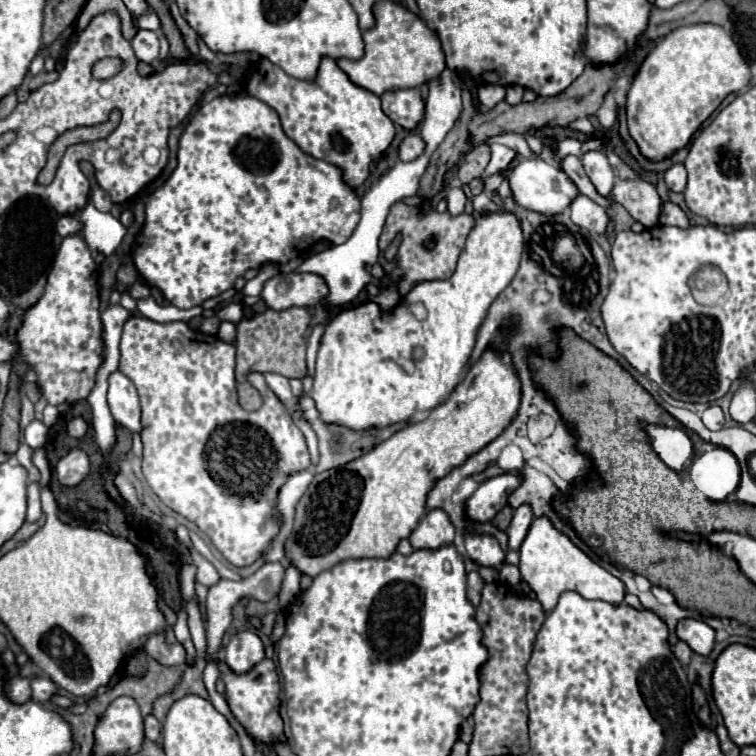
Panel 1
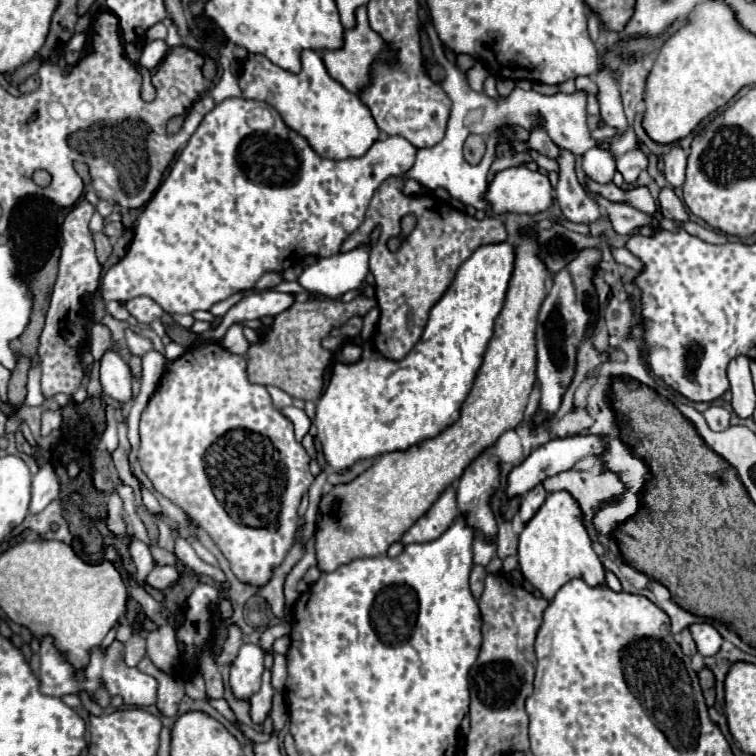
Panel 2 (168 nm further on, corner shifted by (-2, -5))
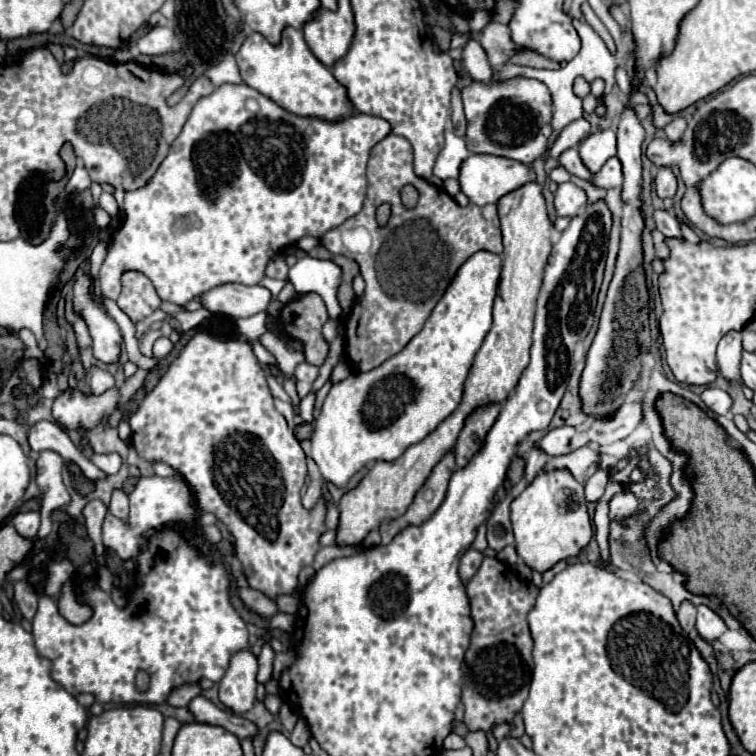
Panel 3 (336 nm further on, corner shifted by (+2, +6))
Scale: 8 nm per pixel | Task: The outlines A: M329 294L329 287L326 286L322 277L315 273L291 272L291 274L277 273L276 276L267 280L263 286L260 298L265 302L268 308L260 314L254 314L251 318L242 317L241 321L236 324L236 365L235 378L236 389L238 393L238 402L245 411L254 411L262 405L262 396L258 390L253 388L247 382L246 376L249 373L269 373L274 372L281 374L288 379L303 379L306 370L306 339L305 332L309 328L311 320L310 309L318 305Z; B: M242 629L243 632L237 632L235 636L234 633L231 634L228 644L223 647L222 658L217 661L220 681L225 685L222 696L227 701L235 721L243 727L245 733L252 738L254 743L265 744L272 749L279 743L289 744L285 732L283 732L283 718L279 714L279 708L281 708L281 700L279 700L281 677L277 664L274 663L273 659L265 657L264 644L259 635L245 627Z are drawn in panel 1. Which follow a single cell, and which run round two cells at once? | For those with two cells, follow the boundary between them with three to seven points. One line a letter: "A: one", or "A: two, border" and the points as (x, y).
A: two, border (268, 308), (279, 310), (291, 306), (299, 306), (309, 309)
B: two, border (222, 657), (226, 665), (238, 673), (246, 671), (255, 663), (265, 658)

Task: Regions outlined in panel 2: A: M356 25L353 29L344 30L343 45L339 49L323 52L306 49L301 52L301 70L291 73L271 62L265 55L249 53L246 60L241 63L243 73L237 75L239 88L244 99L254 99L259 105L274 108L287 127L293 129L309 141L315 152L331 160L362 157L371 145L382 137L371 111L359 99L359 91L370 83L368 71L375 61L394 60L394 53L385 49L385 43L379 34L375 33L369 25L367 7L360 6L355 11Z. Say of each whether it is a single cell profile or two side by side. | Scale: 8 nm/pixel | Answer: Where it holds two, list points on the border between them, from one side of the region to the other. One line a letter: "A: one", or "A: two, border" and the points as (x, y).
A: two, border (320, 52), (319, 54), (326, 70), (348, 90), (358, 93)

